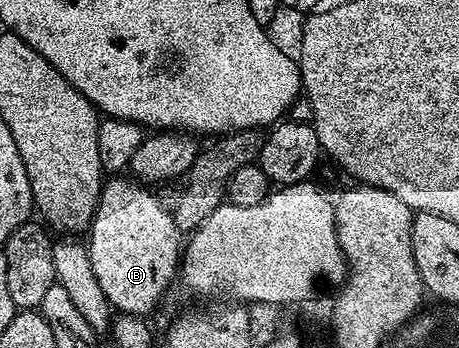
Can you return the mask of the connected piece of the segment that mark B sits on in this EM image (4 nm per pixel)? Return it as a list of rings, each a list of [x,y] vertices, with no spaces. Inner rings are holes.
[[[124,175],[113,176],[103,182],[96,214],[86,233],[86,244],[90,267],[94,267],[94,276],[97,277],[113,310],[116,313],[129,313],[134,317],[147,318],[148,313],[155,311],[156,304],[163,299],[172,277],[174,281],[177,276],[182,260],[182,234],[177,229],[171,212],[159,206],[156,194],[151,188]]]

